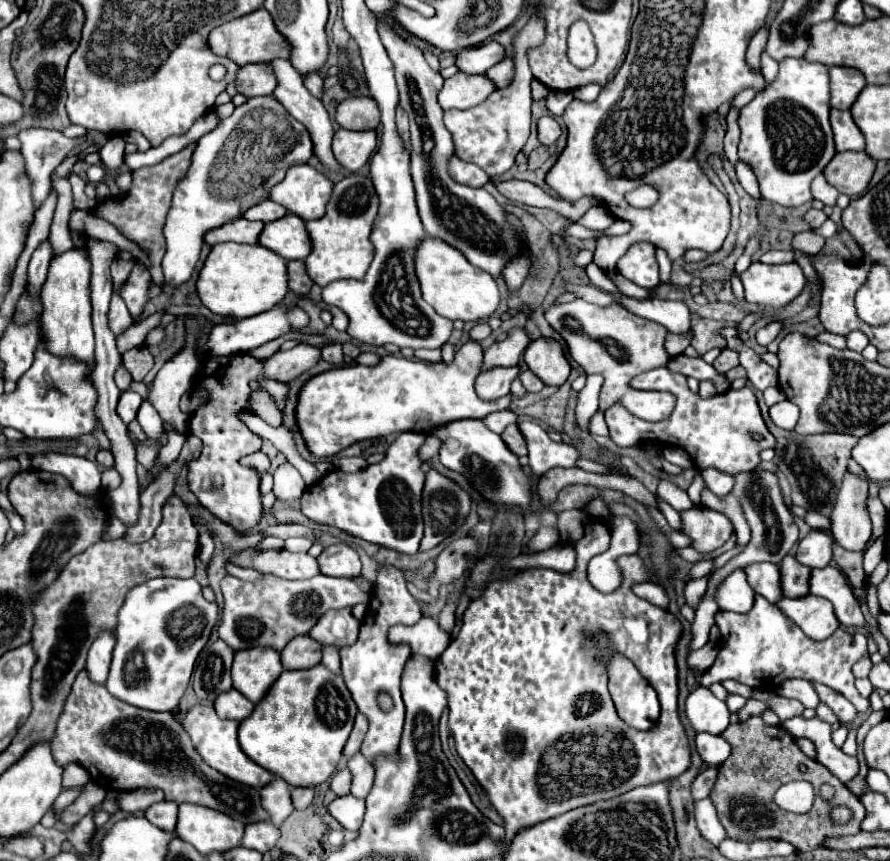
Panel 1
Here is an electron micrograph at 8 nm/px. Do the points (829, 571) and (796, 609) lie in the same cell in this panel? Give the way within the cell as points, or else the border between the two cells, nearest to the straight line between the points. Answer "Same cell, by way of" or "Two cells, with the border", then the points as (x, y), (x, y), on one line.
Two cells, with the border (809, 593), (813, 594), (814, 596), (825, 598), (833, 604), (833, 609), (836, 613), (836, 618), (838, 618), (838, 620), (840, 621), (841, 627)

